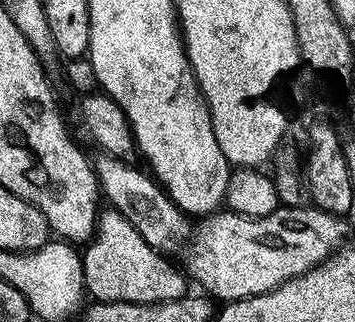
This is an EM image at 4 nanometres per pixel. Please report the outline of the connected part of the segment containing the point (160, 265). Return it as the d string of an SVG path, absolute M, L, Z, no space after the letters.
M115 209L105 210L99 216L96 234L85 249L82 253L84 287L97 302L162 303L187 294L186 283L181 273L168 261L170 259L146 243Z

